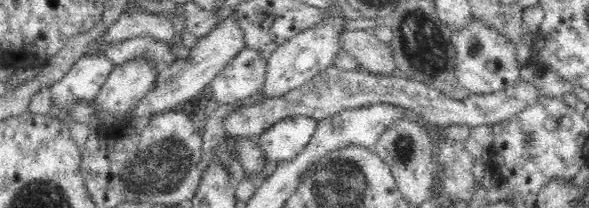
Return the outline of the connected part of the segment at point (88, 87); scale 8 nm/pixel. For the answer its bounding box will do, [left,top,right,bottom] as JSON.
[51,54,116,108]

